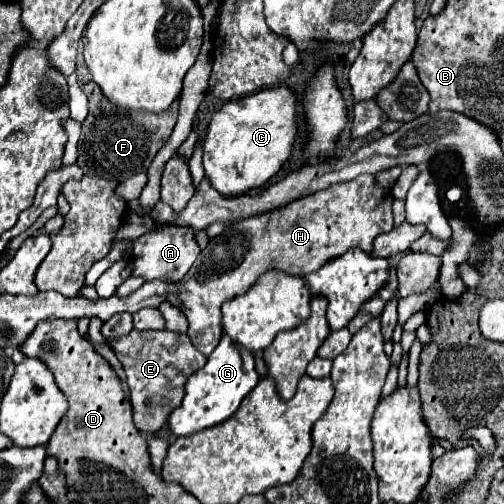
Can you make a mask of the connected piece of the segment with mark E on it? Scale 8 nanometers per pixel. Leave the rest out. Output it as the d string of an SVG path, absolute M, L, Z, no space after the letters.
M132 330L120 338L108 338L106 344L114 350L124 366L126 382L134 406L134 424L140 432L156 434L174 408L182 404L186 380L206 364L206 356L198 352L186 334L176 332L140 332Z

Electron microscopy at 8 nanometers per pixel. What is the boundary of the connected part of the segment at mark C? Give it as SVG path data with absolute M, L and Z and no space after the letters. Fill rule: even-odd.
M278 86L226 102L210 120L204 140L204 170L222 196L238 196L266 184L290 158L296 134L296 96Z

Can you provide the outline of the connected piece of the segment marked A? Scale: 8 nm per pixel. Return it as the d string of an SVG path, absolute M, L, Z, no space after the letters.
M162 226L162 230L148 232L134 240L132 250L132 264L134 264L134 276L142 276L144 280L166 280L166 282L178 282L184 278L184 274L190 270L194 260L198 258L200 248L194 240L192 228L178 228L178 226Z

